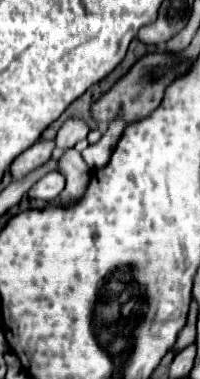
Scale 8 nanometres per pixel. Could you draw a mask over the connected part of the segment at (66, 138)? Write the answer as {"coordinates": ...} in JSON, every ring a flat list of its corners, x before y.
{"coordinates":[[69,118,69,120,61,126,55,142,57,142,59,148,71,148,71,146,75,146,79,140,87,138,87,132,89,132,89,126,87,126,81,118]]}

